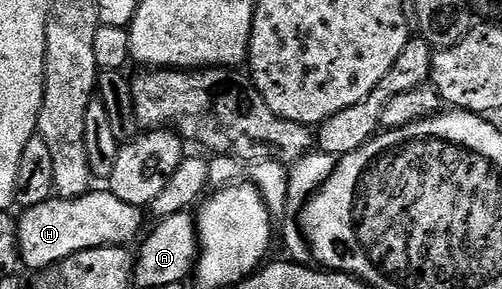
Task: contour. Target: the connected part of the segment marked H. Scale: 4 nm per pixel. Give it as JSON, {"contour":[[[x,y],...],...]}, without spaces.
{"contour":[[[89,191],[74,199],[56,197],[19,214],[21,217],[16,221],[16,247],[23,268],[25,265],[28,269],[47,271],[78,251],[107,245],[127,246],[132,243],[128,241],[135,242],[141,236],[145,228],[145,210],[141,206],[122,203],[122,199],[118,199],[111,191],[96,192]]]}

